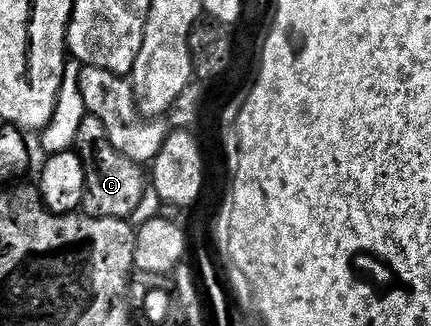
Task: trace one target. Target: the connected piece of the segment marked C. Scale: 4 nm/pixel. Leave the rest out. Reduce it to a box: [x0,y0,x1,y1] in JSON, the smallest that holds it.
[74,113,146,219]

